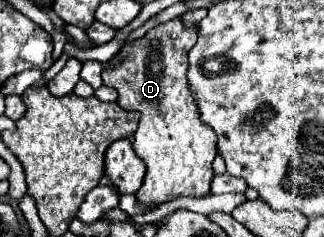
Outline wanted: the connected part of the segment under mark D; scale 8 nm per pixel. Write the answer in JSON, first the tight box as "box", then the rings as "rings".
{"box":[103,18,217,206],"rings":[[[173,18],[169,22],[157,24],[143,38],[123,44],[123,48],[113,56],[109,66],[103,70],[103,84],[119,92],[117,104],[121,104],[125,110],[141,112],[139,128],[133,140],[133,150],[145,162],[147,172],[145,172],[143,186],[139,188],[135,196],[139,202],[147,206],[163,204],[177,196],[207,196],[209,194],[209,182],[213,178],[211,162],[217,154],[217,136],[201,120],[201,114],[197,112],[197,100],[187,80],[187,52],[195,46],[197,36],[199,36],[199,26],[187,28],[181,18]]]}

